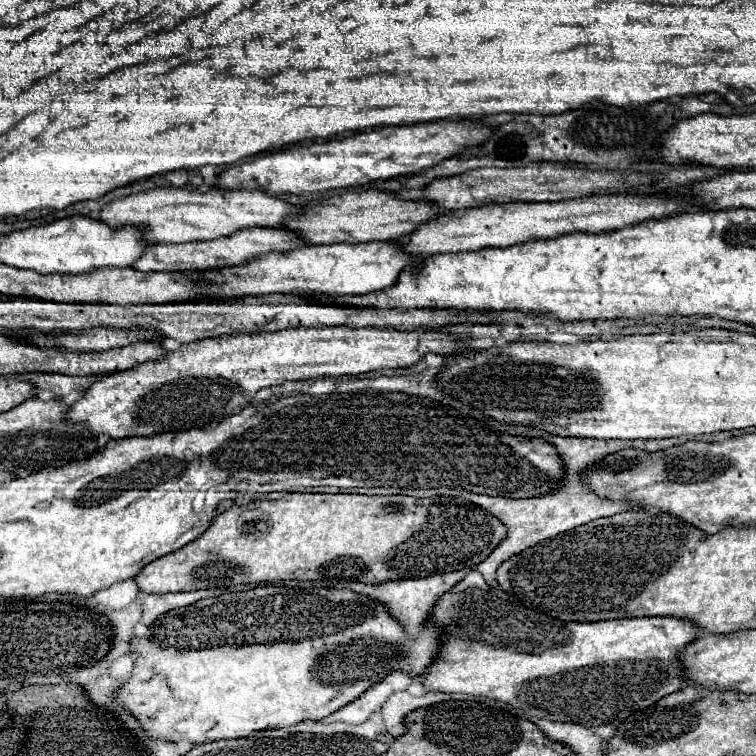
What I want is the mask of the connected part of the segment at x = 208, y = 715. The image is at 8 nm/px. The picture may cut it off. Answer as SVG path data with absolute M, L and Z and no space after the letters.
M258 586L258 588L246 590L246 592L228 592L218 598L198 600L186 608L176 608L174 612L160 616L150 626L148 638L134 636L130 646L132 646L132 652L136 654L136 662L134 662L130 678L114 692L114 702L118 706L122 706L124 710L128 710L132 716L136 716L136 720L140 722L140 728L144 732L144 738L148 738L148 740L164 740L164 742L188 740L192 744L202 744L202 742L214 742L214 740L222 740L222 738L244 738L244 736L252 736L262 730L292 726L292 724L298 724L308 718L322 720L328 714L336 712L338 708L346 706L348 702L356 700L364 690L368 690L372 684L382 680L390 670L406 670L406 672L418 676L434 660L434 654L438 650L438 630L430 628L430 624L428 624L420 632L420 636L414 642L410 642L408 636L404 634L404 630L400 628L400 624L392 616L388 616L380 604L376 604L370 598L362 598L350 590L330 590L330 588L300 590L300 588L288 588L288 586Z

